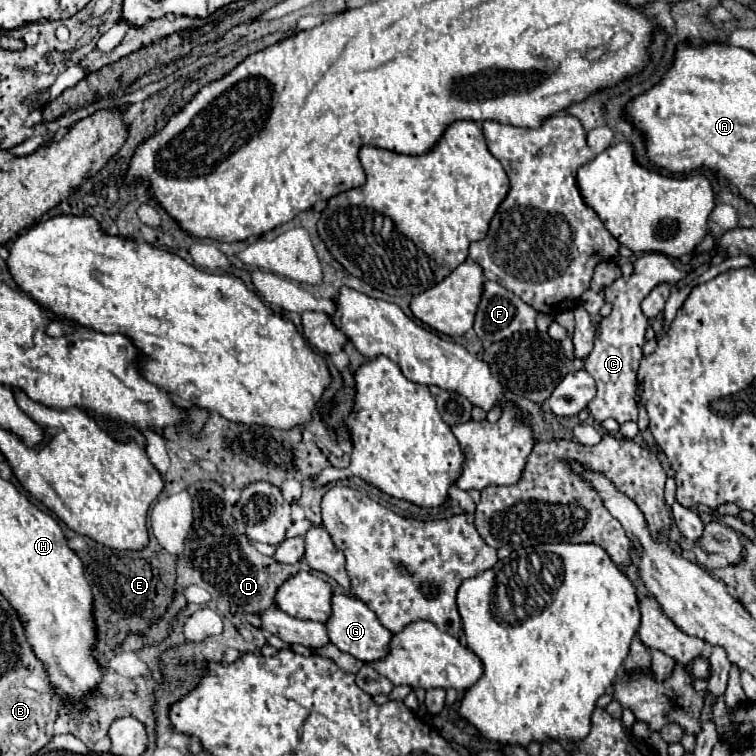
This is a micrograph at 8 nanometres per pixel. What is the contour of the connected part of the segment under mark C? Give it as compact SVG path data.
M645 253L635 261L635 273L629 277L619 277L611 287L605 289L607 301L613 305L613 311L601 321L599 335L595 339L593 351L585 357L585 371L597 383L597 395L587 405L591 417L595 421L605 421L613 417L619 425L627 421L637 421L637 401L635 401L635 387L637 387L637 367L643 357L645 345L645 329L649 319L641 313L641 301L661 283L677 283L685 279L689 271L677 269L669 257L661 253Z

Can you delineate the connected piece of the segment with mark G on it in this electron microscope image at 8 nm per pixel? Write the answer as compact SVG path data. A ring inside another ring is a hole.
M335 593L333 595L333 615L325 627L327 627L329 639L333 645L337 645L343 653L349 653L363 663L369 663L369 661L373 663L373 661L385 659L389 655L389 649L391 649L389 643L391 643L393 633L389 629L385 629L379 623L377 615L359 599L351 599L347 595Z

